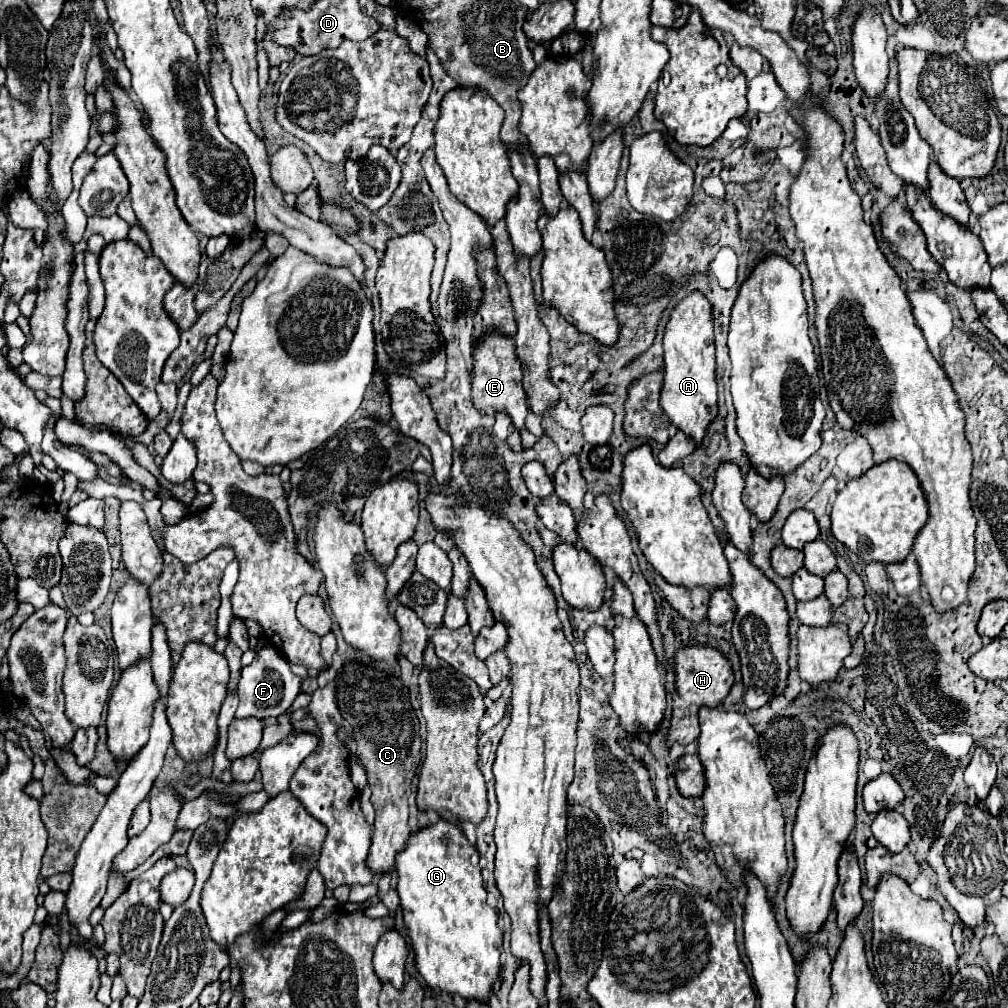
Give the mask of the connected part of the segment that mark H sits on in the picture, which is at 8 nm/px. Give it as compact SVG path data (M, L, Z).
M690 646L682 648L674 656L676 662L676 696L672 700L672 724L666 740L678 744L690 744L700 736L698 726L698 710L700 708L716 708L734 684L734 674L730 662L710 646Z

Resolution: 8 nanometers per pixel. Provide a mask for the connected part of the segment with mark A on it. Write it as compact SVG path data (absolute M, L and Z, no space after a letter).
M700 292L682 298L670 312L664 328L664 380L660 406L682 432L700 444L708 424L716 416L716 380L714 380L714 332L712 310Z

